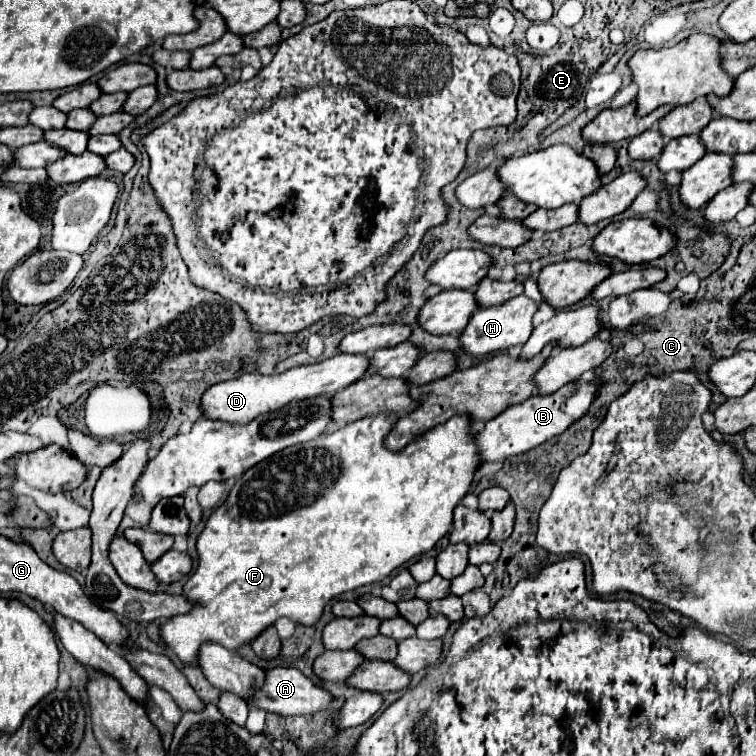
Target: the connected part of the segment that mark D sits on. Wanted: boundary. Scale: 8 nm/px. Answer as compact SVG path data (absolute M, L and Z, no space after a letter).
M342 353L332 359L314 363L314 365L294 367L280 375L260 375L260 373L242 375L232 381L216 383L208 391L204 391L202 411L204 411L204 417L208 417L208 419L218 419L218 421L226 421L226 423L250 423L252 419L256 419L256 415L276 411L290 401L336 393L338 389L344 389L344 387L356 383L356 379L362 379L364 373L368 371L368 367L370 367L368 355Z

